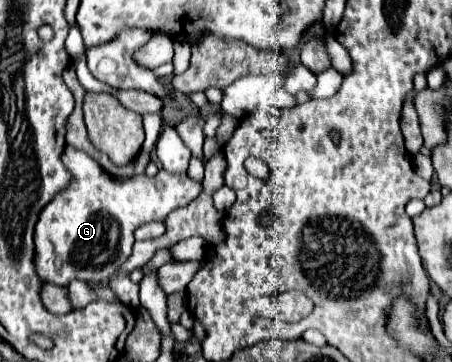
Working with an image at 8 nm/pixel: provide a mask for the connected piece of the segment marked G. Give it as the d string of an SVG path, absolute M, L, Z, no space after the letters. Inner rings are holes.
M65 145L61 159L65 167L73 173L75 181L65 191L53 197L53 201L43 209L35 225L33 237L35 237L37 277L43 283L53 283L53 285L69 285L73 279L79 279L85 283L107 281L109 289L113 289L125 305L137 307L137 285L129 279L129 275L119 275L123 261L127 261L127 257L131 255L133 231L137 229L137 225L143 225L149 221L163 221L167 213L189 205L203 191L201 181L191 181L187 173L167 173L165 169L161 169L155 177L137 175L137 177L131 177L131 181L127 179L125 183L119 183L115 179L111 181L111 177L107 177L107 173L99 167L99 163L95 163L85 151L75 149L73 145Z

